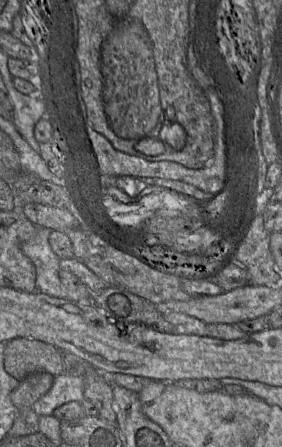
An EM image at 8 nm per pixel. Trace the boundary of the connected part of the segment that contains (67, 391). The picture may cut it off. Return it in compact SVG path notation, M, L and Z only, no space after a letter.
M64 373L54 377L52 387L34 403L33 410L40 417L53 415L54 410L63 404L82 403L84 399L84 377Z

